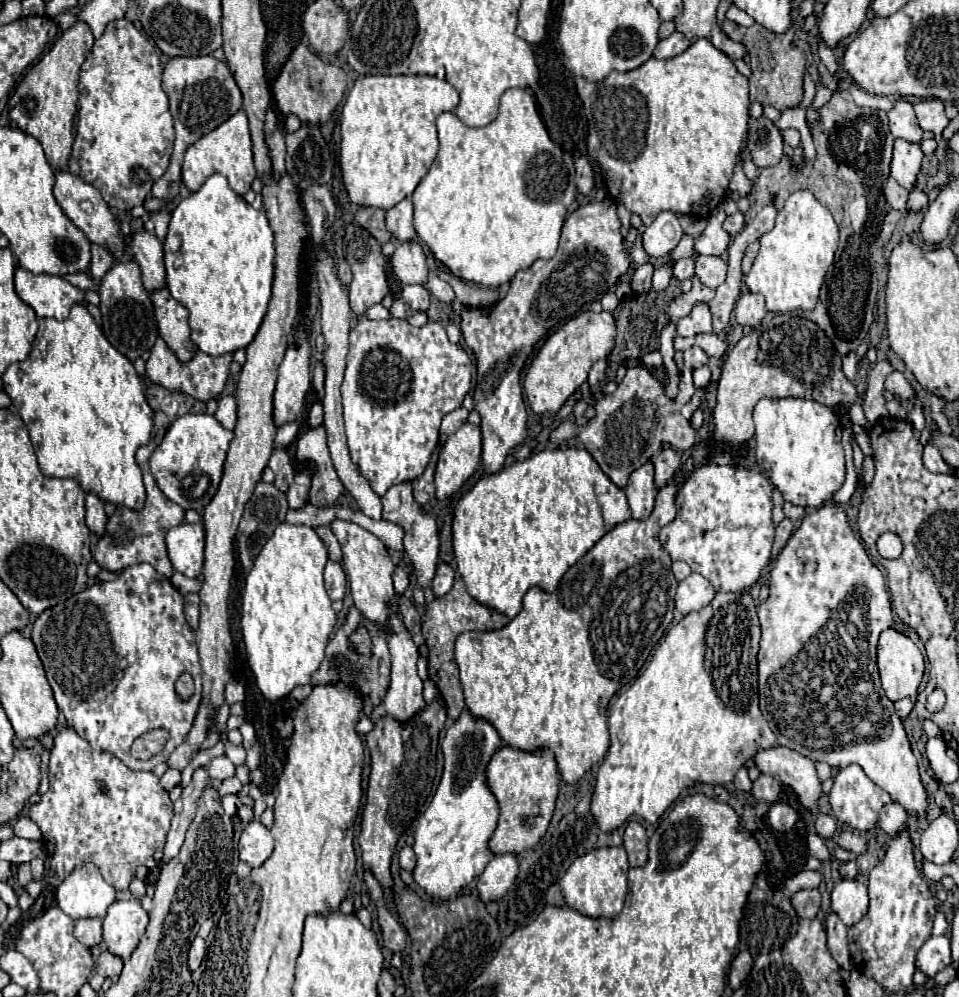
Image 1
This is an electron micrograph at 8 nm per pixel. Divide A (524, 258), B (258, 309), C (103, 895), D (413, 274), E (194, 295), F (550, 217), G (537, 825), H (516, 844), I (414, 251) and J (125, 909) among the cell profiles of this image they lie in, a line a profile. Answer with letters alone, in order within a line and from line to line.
A F
B E
C
D I
G H
J

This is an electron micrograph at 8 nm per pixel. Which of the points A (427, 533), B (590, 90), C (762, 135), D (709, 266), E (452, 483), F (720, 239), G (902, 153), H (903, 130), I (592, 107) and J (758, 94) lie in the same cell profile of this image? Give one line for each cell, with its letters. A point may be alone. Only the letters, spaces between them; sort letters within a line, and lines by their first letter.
A
B I
C
D
E
F
G
H
J

